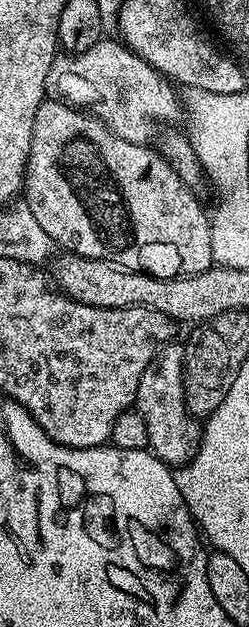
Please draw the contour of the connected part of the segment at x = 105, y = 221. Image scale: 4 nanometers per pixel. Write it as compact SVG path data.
M48 99L41 102L39 111L35 111L35 127L31 127L31 151L25 168L23 204L29 208L31 215L35 215L39 227L43 227L47 235L51 235L54 246L77 253L81 257L110 261L116 265L122 265L124 269L138 269L142 273L150 273L153 277L190 277L192 273L202 273L214 268L211 255L211 231L209 230L211 221L207 216L207 209L205 213L204 207L197 202L197 197L193 193L196 192L182 183L156 148L127 143L127 139L119 139L119 135L112 133L102 121L88 112L78 111L63 101Z

